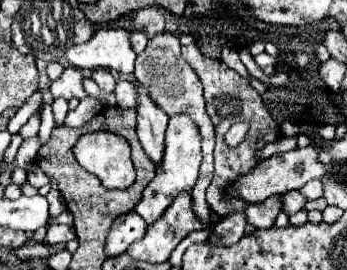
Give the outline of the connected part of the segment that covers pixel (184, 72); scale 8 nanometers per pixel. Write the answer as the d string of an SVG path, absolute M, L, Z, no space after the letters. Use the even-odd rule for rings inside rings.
M164 32L154 36L146 50L142 50L136 58L136 70L134 70L136 80L146 88L148 96L154 100L154 104L166 112L166 116L178 116L178 114L188 114L202 136L202 152L204 152L204 160L202 160L202 168L200 168L200 178L196 182L196 190L192 190L192 208L196 218L206 224L212 216L210 204L206 202L206 188L212 182L214 176L214 164L212 164L212 150L214 150L214 126L210 122L210 116L206 112L206 104L204 104L204 96L202 96L202 84L196 76L196 72L190 70L188 62L182 58L180 54L180 40L178 36Z

